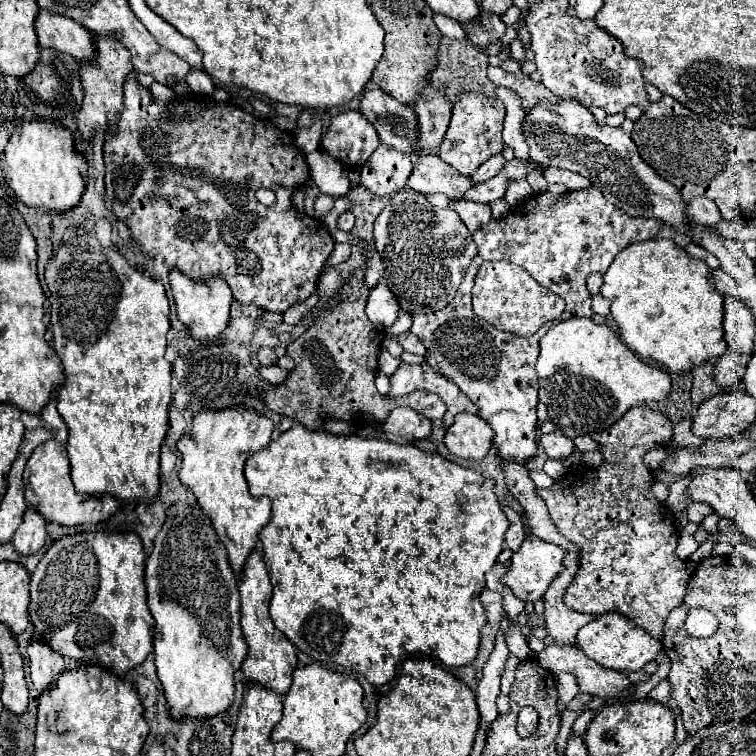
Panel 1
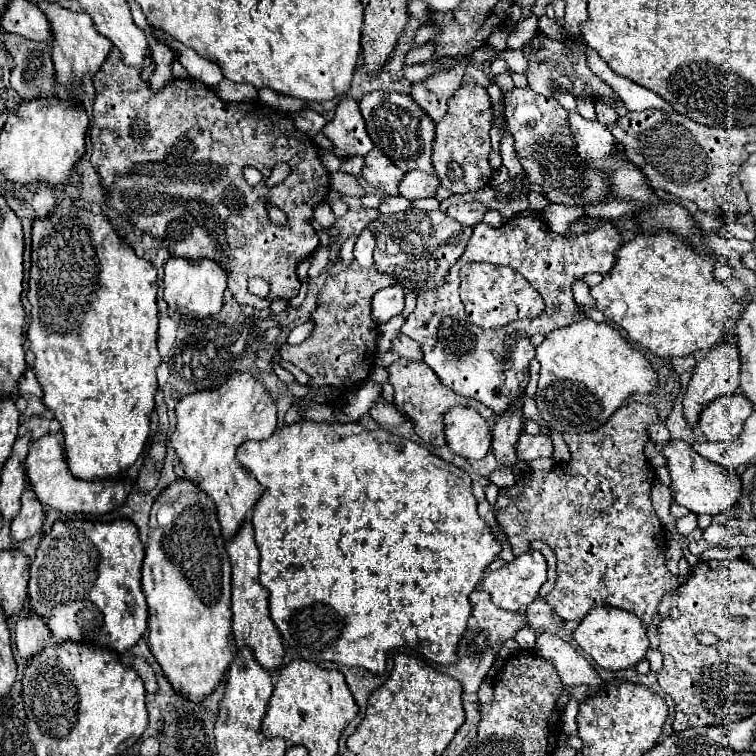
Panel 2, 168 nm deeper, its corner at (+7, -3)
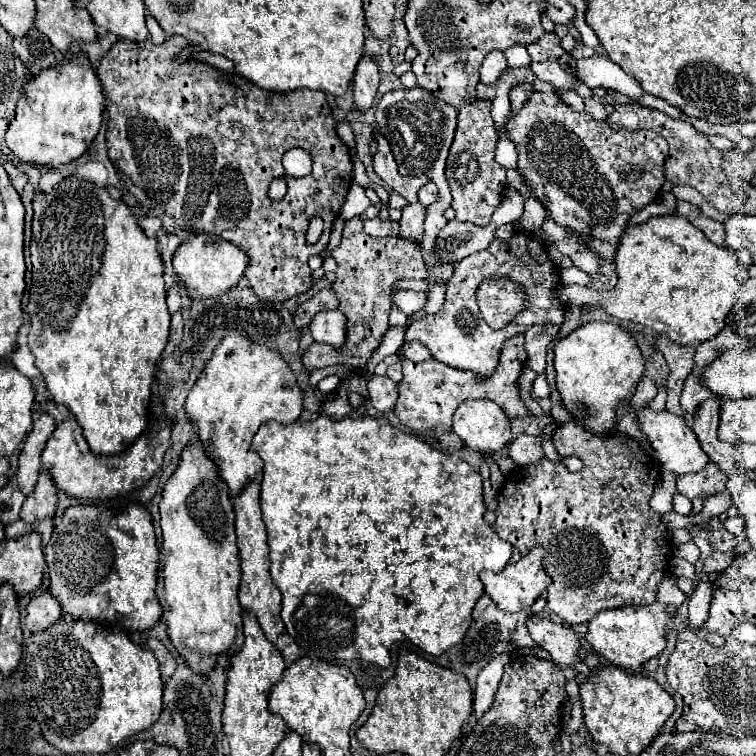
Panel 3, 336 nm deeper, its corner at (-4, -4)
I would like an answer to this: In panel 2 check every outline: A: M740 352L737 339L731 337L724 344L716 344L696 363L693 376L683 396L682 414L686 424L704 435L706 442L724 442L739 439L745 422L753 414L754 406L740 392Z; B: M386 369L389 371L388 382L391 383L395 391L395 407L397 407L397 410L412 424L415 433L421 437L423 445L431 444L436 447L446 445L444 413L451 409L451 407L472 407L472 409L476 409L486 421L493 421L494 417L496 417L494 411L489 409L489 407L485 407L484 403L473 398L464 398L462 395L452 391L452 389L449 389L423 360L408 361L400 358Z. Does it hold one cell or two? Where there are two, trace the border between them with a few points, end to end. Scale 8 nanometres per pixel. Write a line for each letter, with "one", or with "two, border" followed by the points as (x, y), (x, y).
A: two, border (738, 391), (715, 398), (700, 413), (695, 425), (696, 428)
B: one

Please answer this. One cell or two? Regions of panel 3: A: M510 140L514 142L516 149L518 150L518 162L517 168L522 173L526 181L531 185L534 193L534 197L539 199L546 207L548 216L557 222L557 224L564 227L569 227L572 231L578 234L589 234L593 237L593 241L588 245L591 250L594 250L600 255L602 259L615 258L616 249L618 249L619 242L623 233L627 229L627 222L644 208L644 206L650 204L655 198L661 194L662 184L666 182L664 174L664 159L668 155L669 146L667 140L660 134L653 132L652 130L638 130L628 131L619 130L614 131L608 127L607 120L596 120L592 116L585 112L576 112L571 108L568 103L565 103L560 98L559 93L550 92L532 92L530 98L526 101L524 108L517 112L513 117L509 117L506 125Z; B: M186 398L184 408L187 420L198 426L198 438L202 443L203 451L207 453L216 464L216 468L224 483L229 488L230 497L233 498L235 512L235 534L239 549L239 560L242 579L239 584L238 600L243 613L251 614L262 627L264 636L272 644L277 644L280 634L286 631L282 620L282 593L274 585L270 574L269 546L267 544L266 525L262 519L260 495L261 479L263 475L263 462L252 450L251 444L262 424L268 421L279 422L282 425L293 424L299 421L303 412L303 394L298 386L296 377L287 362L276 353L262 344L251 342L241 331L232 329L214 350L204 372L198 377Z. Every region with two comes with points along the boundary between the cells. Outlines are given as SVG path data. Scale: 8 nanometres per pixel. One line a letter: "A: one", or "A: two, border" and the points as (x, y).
A: one
B: two, border (259, 478), (252, 480), (233, 499)

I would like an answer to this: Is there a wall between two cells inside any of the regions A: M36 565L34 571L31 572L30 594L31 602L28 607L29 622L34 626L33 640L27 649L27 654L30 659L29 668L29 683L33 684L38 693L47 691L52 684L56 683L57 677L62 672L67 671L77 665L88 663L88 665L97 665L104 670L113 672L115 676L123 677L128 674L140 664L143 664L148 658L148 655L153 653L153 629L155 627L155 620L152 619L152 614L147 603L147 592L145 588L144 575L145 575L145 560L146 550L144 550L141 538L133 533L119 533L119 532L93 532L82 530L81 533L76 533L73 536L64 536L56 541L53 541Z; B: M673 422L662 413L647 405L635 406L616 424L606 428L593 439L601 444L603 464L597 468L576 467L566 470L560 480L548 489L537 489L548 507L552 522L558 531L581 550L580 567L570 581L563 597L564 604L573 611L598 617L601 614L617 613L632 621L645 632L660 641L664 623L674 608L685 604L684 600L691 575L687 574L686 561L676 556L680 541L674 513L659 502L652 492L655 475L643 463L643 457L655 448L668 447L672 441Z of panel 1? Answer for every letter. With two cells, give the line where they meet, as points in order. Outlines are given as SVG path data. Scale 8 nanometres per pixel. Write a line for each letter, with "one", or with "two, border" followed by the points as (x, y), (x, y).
A: two, border (33, 640), (45, 643), (76, 665)
B: one

